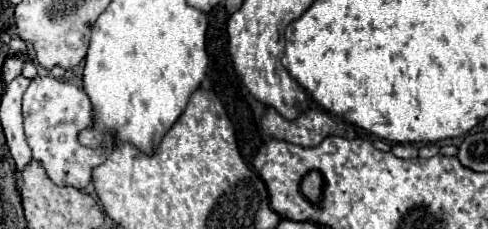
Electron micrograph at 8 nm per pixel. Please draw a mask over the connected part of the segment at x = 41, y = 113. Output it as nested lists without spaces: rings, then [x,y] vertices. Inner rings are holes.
[[[51,75],[35,77],[23,97],[23,117],[25,117],[25,135],[33,151],[33,157],[43,163],[47,175],[57,185],[71,185],[83,189],[91,181],[91,169],[101,165],[107,159],[107,149],[87,149],[77,141],[81,129],[89,127],[91,101],[87,93],[67,81],[59,81]]]

